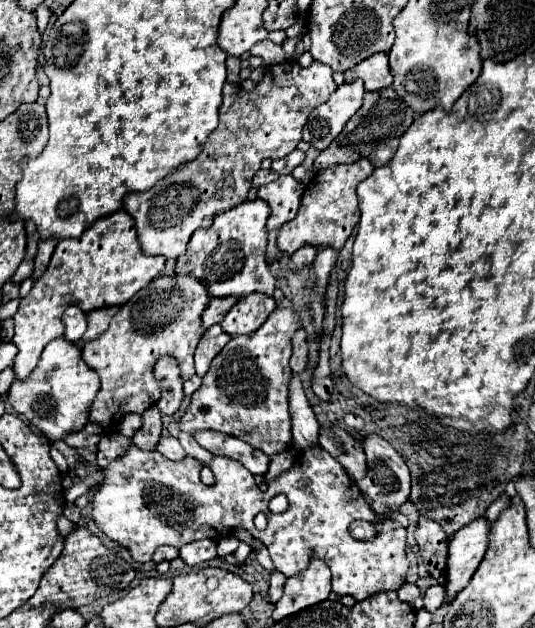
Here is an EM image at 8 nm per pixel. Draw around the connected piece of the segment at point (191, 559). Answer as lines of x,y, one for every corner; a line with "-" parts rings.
202,540
202,542
190,542
190,546
182,546
178,554
186,566
198,566
202,562
208,562
216,558
216,542

